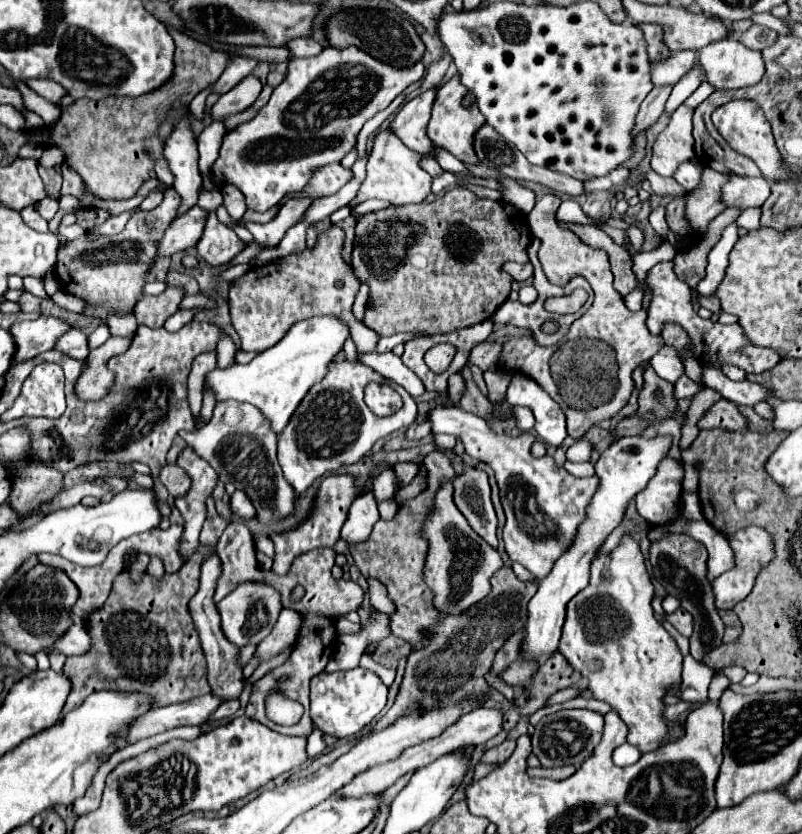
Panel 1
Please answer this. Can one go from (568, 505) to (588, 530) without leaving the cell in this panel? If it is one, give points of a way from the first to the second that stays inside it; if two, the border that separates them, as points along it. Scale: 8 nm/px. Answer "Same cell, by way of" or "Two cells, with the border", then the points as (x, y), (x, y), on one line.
Two cells, with the border (572, 541), (572, 538), (575, 538), (576, 535), (576, 528), (580, 525), (580, 522), (584, 521), (585, 510), (587, 508), (588, 502), (590, 501)

